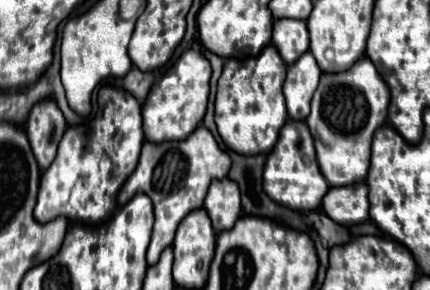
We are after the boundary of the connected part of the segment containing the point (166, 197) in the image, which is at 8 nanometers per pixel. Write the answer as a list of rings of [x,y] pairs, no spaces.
[[[198,126],[186,140],[180,140],[180,142],[162,142],[162,144],[144,142],[136,170],[118,192],[118,204],[124,206],[126,200],[130,200],[138,192],[144,192],[152,200],[156,222],[154,222],[152,240],[148,246],[150,266],[156,264],[160,258],[160,252],[172,244],[174,232],[180,220],[188,212],[202,208],[202,200],[206,198],[210,182],[214,178],[226,176],[228,170],[230,170],[230,156],[224,150],[220,150],[212,132],[204,126]]]

